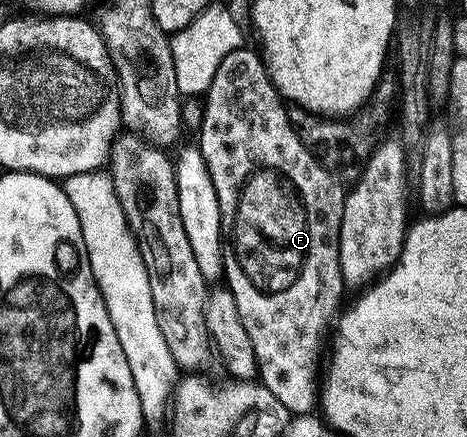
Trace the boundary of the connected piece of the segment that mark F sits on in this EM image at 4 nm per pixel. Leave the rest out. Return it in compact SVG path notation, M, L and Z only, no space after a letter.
M240 48L228 52L215 71L214 79L203 94L205 115L199 131L199 149L207 164L207 172L211 172L211 184L215 184L215 196L219 196L219 216L221 217L221 251L225 257L224 281L227 289L235 296L235 308L239 308L239 320L243 320L243 328L247 328L247 336L251 339L251 348L255 348L257 372L262 386L267 387L271 396L276 396L279 404L289 410L290 415L313 414L319 402L319 371L323 366L323 355L327 350L327 339L331 327L338 317L341 306L341 293L347 290L341 265L339 264L339 228L343 220L343 204L345 203L346 187L337 183L338 175L334 171L323 168L317 158L304 146L292 126L290 112L285 111L286 99L275 88L265 69L265 59L256 49Z

